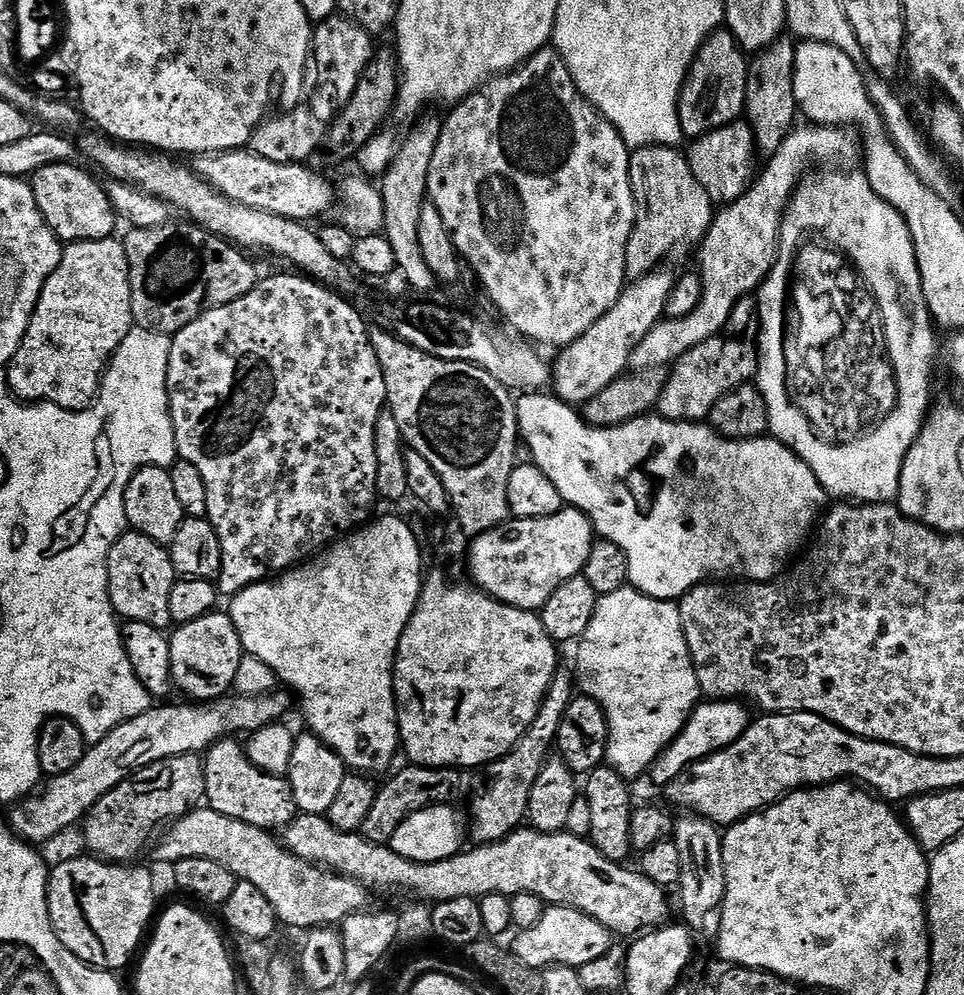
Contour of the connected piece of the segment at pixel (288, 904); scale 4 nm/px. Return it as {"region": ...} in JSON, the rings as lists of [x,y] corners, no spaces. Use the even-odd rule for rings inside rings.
{"region":[[[197,806],[179,820],[171,821],[170,827],[159,837],[160,845],[159,840],[155,845],[156,856],[168,866],[186,858],[210,858],[210,862],[226,866],[237,881],[245,880],[250,886],[258,886],[270,906],[274,906],[277,921],[292,928],[311,930],[339,926],[346,917],[369,907],[370,892],[364,885],[298,858],[298,854],[272,836],[275,835],[267,828],[250,826],[238,822],[238,818],[226,818],[226,814],[218,814],[213,808]]]}

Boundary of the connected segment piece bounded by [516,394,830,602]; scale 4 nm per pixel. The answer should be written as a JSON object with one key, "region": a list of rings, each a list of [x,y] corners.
{"region":[[[524,394],[516,400],[516,421],[520,427],[519,439],[528,447],[531,463],[537,464],[558,486],[558,494],[562,494],[565,505],[577,508],[579,512],[588,513],[592,527],[597,537],[614,542],[626,550],[626,562],[630,562],[628,584],[637,588],[642,594],[659,600],[679,601],[680,597],[696,587],[705,583],[709,578],[743,578],[748,582],[767,582],[776,579],[781,572],[789,567],[796,547],[808,536],[808,531],[817,527],[830,497],[824,487],[818,482],[816,475],[806,466],[806,462],[799,460],[786,445],[779,440],[761,438],[759,440],[726,440],[717,434],[711,427],[700,422],[681,422],[679,420],[665,420],[659,414],[649,414],[639,420],[631,420],[613,428],[595,428],[584,421],[583,415],[573,405],[565,404],[555,394]]]}

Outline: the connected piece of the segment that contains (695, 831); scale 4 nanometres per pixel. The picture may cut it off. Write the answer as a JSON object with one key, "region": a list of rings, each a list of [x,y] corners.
{"region":[[[684,814],[681,816],[684,817],[681,820],[679,817],[674,824],[674,839],[678,846],[678,855],[682,858],[682,878],[678,885],[680,908],[684,911],[682,920],[701,941],[704,939],[712,942],[715,941],[717,934],[720,933],[720,923],[722,922],[720,907],[724,904],[724,895],[726,894],[726,866],[724,865],[722,832],[717,825],[712,824],[705,816],[695,814]]]}

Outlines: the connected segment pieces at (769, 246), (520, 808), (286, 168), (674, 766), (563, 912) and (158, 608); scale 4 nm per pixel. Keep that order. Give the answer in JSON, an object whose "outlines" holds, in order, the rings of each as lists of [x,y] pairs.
{"outlines":[[[[844,126],[804,127],[808,128],[797,127],[788,135],[786,142],[782,142],[780,149],[765,163],[768,164],[765,168],[763,165],[762,171],[744,195],[739,196],[733,204],[721,207],[713,215],[708,233],[698,248],[698,271],[704,280],[702,302],[698,302],[698,310],[686,314],[686,318],[665,318],[655,324],[650,334],[646,334],[646,338],[642,338],[638,346],[634,346],[634,354],[630,354],[628,362],[633,369],[671,366],[690,350],[694,350],[694,346],[702,346],[702,342],[721,335],[727,329],[724,327],[727,326],[736,303],[743,296],[751,297],[776,264],[784,213],[787,212],[788,203],[799,188],[800,181],[809,171],[808,163],[811,160],[829,160],[832,163],[829,165],[832,166],[852,166],[856,159],[861,159],[862,148],[855,131]]],[[[557,667],[554,678],[550,682],[542,706],[534,718],[534,722],[518,738],[518,742],[505,756],[493,760],[487,765],[488,781],[475,789],[471,797],[472,824],[470,820],[470,836],[476,844],[493,844],[505,840],[510,833],[525,823],[530,802],[530,790],[534,790],[534,782],[538,774],[542,774],[542,766],[546,766],[548,757],[553,755],[558,738],[558,726],[562,726],[562,714],[566,714],[566,706],[570,706],[573,696],[577,695],[578,684],[574,679],[571,667]]],[[[250,150],[234,152],[214,152],[198,156],[194,160],[194,171],[210,186],[214,186],[223,196],[242,206],[266,210],[284,218],[301,222],[316,222],[323,212],[328,212],[338,200],[338,188],[327,180],[323,171],[307,163],[283,164],[270,162]]],[[[708,698],[697,704],[678,738],[674,738],[674,742],[670,742],[670,746],[666,746],[666,750],[662,750],[662,754],[652,763],[650,777],[653,782],[666,786],[700,760],[738,742],[754,719],[753,713],[748,713],[748,708],[747,703],[736,698]]],[[[545,907],[541,920],[529,928],[515,933],[510,950],[523,964],[531,968],[585,968],[590,962],[602,958],[614,943],[614,933],[602,922],[590,918],[573,908]]],[[[125,531],[108,555],[108,593],[112,609],[125,621],[150,622],[150,626],[167,629],[170,618],[170,590],[178,579],[165,545],[146,538],[140,532]]]]}

